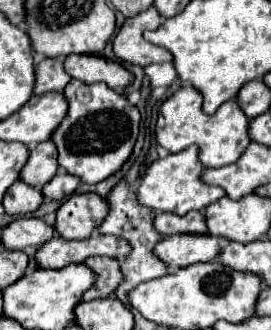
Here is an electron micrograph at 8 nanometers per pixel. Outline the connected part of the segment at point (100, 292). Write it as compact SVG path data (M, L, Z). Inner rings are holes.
M92 256L84 262L86 266L90 266L96 274L98 280L96 284L84 294L84 300L94 300L94 298L108 298L112 294L112 290L116 290L122 282L122 274L120 274L120 262L112 260L108 256L100 258L100 256Z

